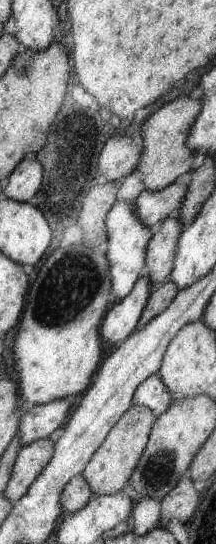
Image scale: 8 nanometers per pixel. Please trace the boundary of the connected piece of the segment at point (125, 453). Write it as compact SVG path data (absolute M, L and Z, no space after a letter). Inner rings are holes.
M132 405L121 416L118 423L111 428L109 435L91 456L87 467L80 473L89 484L93 494L109 495L128 488L129 481L138 467L138 462L141 461L156 418L154 412L149 408Z

